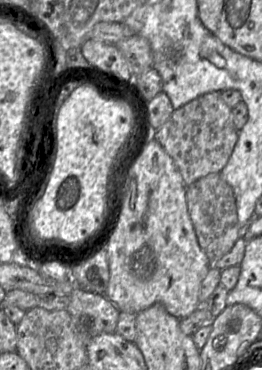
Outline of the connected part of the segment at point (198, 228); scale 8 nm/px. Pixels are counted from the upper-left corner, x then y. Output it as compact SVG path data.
M210 173L186 186L186 202L197 240L211 263L228 253L235 242L242 236L242 231L237 218L236 201L232 187L224 181L220 173Z

